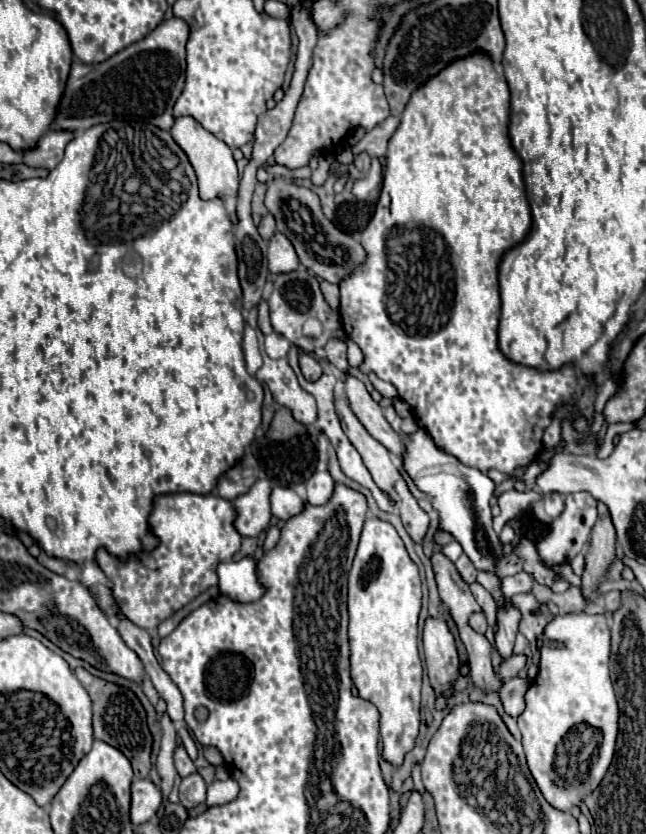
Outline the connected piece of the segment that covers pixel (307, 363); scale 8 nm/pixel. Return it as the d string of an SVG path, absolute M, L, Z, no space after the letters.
M299 351L299 367L301 367L301 373L305 375L305 379L309 379L309 381L319 379L319 375L321 375L321 365L303 351Z

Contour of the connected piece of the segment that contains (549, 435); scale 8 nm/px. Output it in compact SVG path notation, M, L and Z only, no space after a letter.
M556 418L552 419L549 427L543 433L543 446L545 449L554 448L561 440L562 421Z

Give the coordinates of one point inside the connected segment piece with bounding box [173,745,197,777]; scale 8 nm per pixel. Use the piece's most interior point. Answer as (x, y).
(184, 765)

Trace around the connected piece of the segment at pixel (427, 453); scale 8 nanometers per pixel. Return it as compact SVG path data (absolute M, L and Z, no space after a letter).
M425 429L413 433L411 441L405 443L405 449L407 451L403 457L403 467L407 469L415 485L429 495L433 509L439 513L441 529L453 533L453 537L461 543L465 555L473 563L473 567L477 571L495 573L499 577L499 585L501 579L519 573L523 569L521 559L517 557L517 553L503 553L503 545L491 527L489 501L493 497L495 483L479 469L467 467L457 457L451 457L445 451L441 451Z

